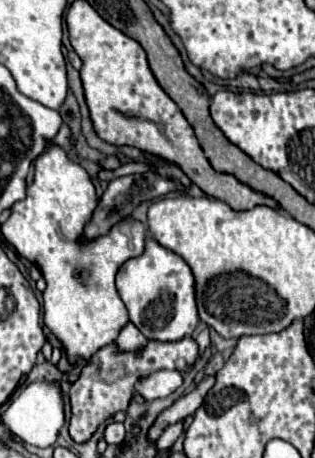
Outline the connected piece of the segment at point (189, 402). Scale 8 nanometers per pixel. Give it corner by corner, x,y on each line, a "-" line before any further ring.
215,375
203,377
191,393
183,395
173,407
169,407
167,411
163,411
163,413
159,415
159,419
155,421
155,425
149,429
149,435
147,435
147,437
155,441
155,439
163,433
163,429
165,429
167,425
171,425
171,423
175,423
175,421
179,421
179,419
185,419
185,417
189,417
189,415
193,415
193,413
197,411
197,407
203,403
205,395
209,393
209,389
211,389
213,385
215,385

